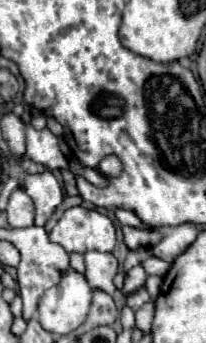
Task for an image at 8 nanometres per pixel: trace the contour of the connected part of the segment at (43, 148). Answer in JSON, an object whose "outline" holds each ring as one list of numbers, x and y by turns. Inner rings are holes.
{"outline":[[27,125,27,157,45,165,47,169,67,169,67,159,57,145,57,137,49,129,37,131]]}

